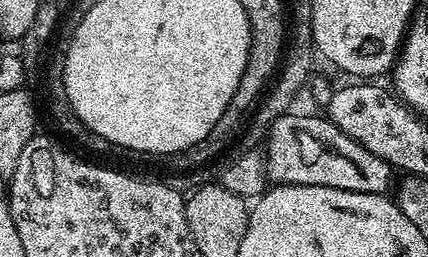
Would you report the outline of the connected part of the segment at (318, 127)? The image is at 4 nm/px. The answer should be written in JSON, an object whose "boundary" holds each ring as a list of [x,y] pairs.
{"boundary":[[[288,113],[277,121],[273,121],[265,136],[267,177],[272,184],[321,185],[329,189],[345,189],[353,193],[369,193],[370,195],[382,195],[392,190],[393,169],[381,157],[377,157],[377,153],[369,153],[369,149],[365,149],[365,145],[361,145],[357,141],[353,141],[353,137],[341,133],[341,129],[337,129],[337,125],[333,125],[331,120],[322,114],[319,114],[320,116],[295,114]]]}

